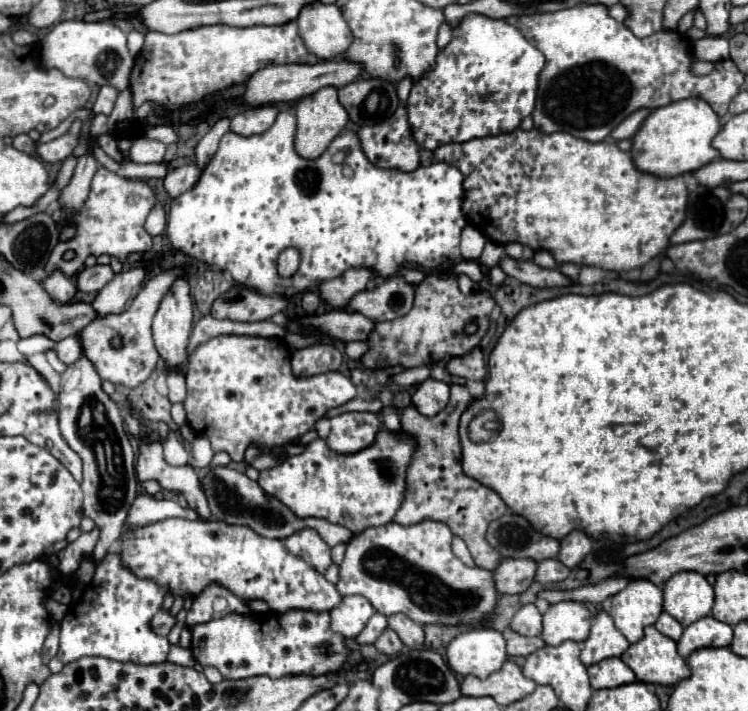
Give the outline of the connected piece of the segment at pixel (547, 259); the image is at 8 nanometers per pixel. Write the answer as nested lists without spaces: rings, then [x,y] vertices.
[[[537,251],[535,253],[535,259],[533,259],[539,267],[545,267],[545,269],[557,269],[557,261],[553,259],[553,255],[549,251]]]

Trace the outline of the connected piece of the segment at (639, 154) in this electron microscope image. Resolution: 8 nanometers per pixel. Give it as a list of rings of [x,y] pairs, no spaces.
[[[703,99],[675,101],[671,105],[655,109],[647,117],[647,121],[641,125],[639,133],[633,137],[633,161],[639,169],[643,169],[645,173],[655,173],[657,177],[675,177],[675,175],[683,175],[683,173],[693,173],[719,157],[719,151],[711,145],[713,137],[719,131],[721,131],[721,119],[707,101],[703,101]]]

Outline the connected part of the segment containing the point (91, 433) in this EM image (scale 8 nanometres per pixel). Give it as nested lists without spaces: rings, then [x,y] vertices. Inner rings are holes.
[[[81,355],[75,363],[67,365],[57,397],[61,435],[67,441],[67,445],[83,459],[83,515],[91,517],[95,525],[101,529],[99,543],[93,549],[95,561],[101,561],[103,553],[107,553],[107,549],[125,531],[125,519],[129,507],[137,497],[139,485],[135,475],[135,453],[123,429],[121,409],[103,391],[101,383],[103,379],[95,371],[93,363],[85,355]],[[87,415],[91,421],[87,421]]]

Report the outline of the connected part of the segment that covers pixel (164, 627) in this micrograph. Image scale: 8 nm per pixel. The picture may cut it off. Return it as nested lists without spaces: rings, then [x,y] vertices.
[[[159,609],[159,613],[155,613],[155,617],[151,619],[151,625],[155,629],[155,633],[159,635],[167,635],[171,631],[171,627],[175,625],[175,615],[171,615],[165,609]]]

